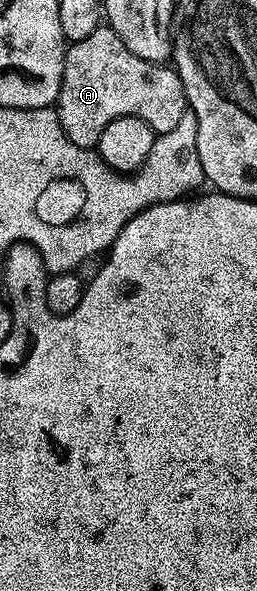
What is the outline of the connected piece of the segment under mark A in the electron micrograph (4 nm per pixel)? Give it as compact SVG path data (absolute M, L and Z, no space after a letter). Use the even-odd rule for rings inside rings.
M101 25L82 41L71 44L64 53L62 85L55 101L58 121L74 145L95 148L102 129L118 117L138 115L157 135L170 133L189 110L188 98L175 66L147 63L130 53L112 28Z

